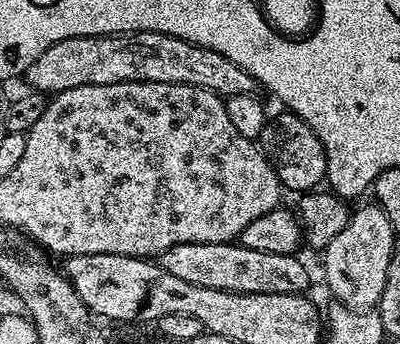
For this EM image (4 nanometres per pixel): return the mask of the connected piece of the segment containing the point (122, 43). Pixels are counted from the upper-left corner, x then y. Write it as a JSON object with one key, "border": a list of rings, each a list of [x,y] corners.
{"border":[[[113,33],[103,37],[60,39],[60,43],[48,47],[36,63],[26,68],[24,78],[31,90],[45,95],[63,93],[72,87],[125,81],[191,85],[217,93],[223,99],[254,93],[256,89],[254,76],[244,71],[244,67],[236,67],[236,63],[220,55],[220,51],[193,45],[163,33]]]}

